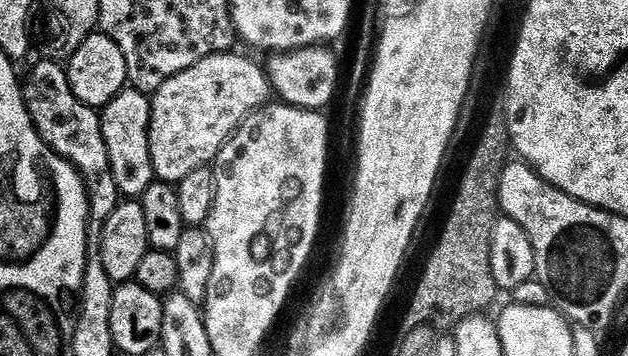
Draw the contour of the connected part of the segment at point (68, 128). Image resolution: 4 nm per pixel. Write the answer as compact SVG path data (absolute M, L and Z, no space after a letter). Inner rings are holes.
M42 58L30 70L29 77L24 77L23 91L25 93L25 105L31 114L31 122L43 138L43 142L47 142L47 146L51 146L51 150L55 150L65 160L70 160L84 178L85 188L89 192L89 219L92 227L99 230L107 222L107 218L111 218L111 214L119 203L119 193L111 172L111 158L107 154L107 142L103 142L100 111L79 102L79 98L75 98L75 94L71 90L66 65L48 58Z

